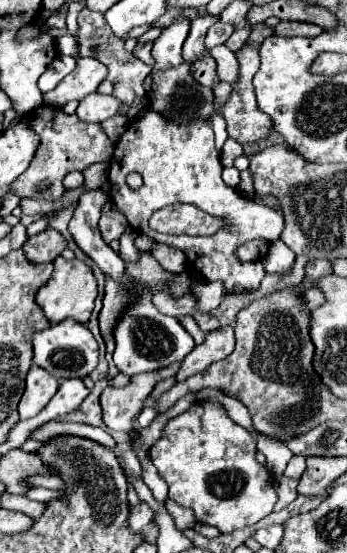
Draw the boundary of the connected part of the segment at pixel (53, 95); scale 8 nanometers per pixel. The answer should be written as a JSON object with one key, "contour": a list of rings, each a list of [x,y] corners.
{"contour":[[[78,58],[76,68],[52,90],[44,94],[46,104],[64,106],[68,100],[82,100],[88,92],[94,92],[106,78],[108,68],[96,58]]]}

